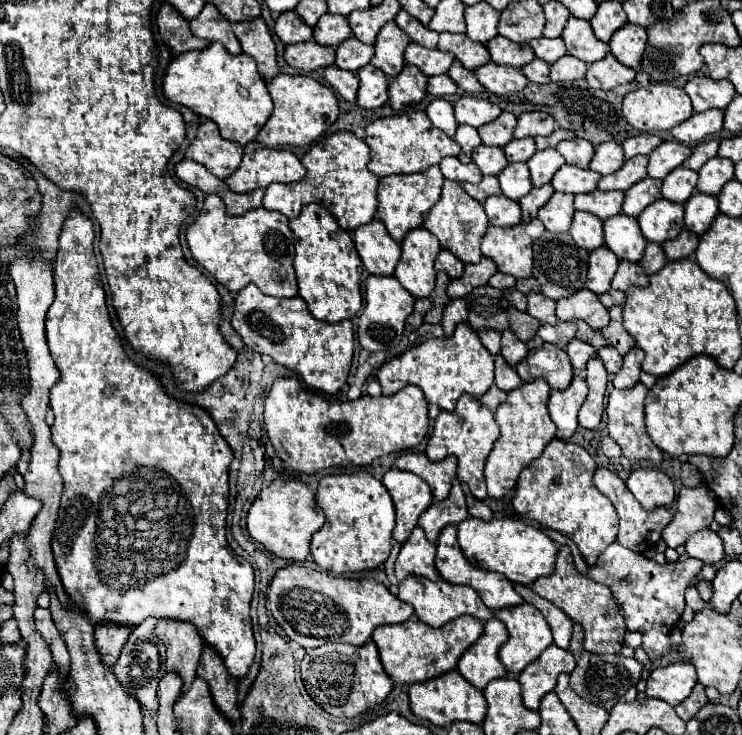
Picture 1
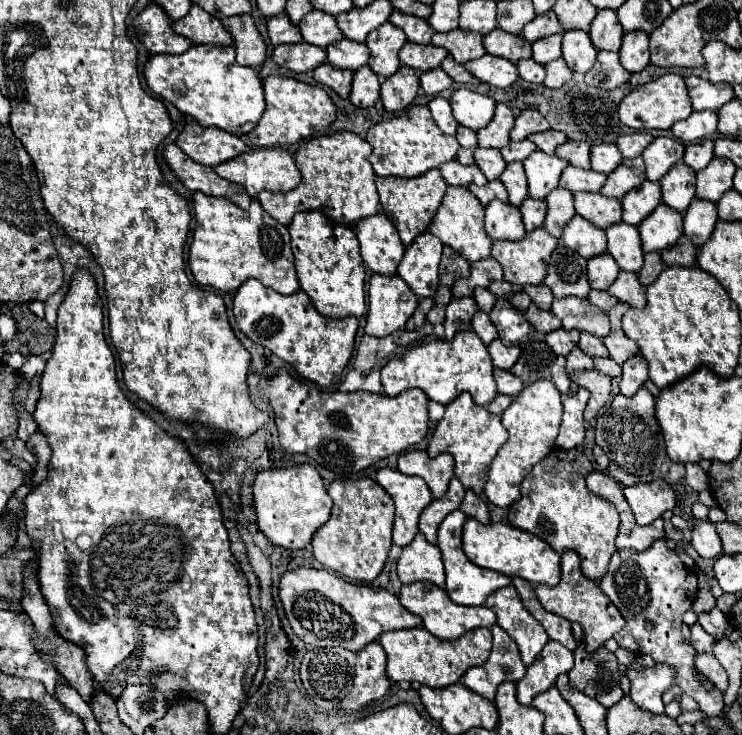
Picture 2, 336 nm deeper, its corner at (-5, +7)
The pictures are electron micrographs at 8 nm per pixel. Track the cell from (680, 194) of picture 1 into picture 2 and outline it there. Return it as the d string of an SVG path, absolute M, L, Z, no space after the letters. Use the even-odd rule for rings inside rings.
M678 161L666 173L666 177L662 177L660 185L662 201L678 213L684 213L696 195L696 171L690 169L684 161Z

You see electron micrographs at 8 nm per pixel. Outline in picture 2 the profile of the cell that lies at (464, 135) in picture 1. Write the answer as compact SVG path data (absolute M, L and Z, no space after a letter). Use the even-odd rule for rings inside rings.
M458 127L458 133L456 133L456 139L458 139L458 143L462 145L462 149L470 149L470 151L474 151L478 145L476 145L476 131L472 131L472 129L468 129L468 127Z

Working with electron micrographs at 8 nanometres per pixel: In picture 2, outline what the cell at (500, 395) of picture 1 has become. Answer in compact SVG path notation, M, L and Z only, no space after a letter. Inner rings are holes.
M498 393L496 399L490 401L490 403L486 405L486 409L488 409L490 413L494 413L494 415L502 415L502 411L504 411L510 403L512 403L512 397L510 397L510 395L502 395L502 393Z

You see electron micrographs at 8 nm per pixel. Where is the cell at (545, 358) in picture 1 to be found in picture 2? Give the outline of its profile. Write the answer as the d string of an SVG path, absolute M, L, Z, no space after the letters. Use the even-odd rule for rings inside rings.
M530 341L522 347L522 355L510 369L516 377L522 377L524 385L538 379L550 379L560 393L574 393L578 385L570 379L566 371L566 359L556 355L544 341Z

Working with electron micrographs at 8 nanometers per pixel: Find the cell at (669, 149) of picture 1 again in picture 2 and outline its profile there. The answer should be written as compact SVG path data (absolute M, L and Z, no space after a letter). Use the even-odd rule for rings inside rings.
M656 137L652 145L646 147L646 153L642 153L646 163L646 177L650 181L660 181L668 169L678 163L684 155L684 145L672 137Z

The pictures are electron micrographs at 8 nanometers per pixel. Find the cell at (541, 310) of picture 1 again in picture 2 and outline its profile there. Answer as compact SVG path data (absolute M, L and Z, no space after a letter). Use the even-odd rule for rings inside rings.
M534 303L528 307L528 311L524 315L540 333L550 333L550 331L556 331L562 327L562 321L558 321L558 317L552 311L544 311L544 309L536 307Z

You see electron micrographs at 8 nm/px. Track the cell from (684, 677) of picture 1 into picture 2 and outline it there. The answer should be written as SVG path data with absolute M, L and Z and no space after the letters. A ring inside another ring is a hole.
M654 665L644 667L640 671L630 669L626 673L630 679L630 699L636 701L638 707L648 709L652 713L664 713L662 695L676 685L676 669L670 665Z

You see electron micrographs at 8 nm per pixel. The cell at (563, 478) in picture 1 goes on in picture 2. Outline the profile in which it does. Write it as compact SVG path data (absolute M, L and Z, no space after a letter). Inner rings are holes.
M552 449L546 459L532 467L532 471L524 477L520 493L522 497L510 505L508 521L510 525L534 533L544 539L558 553L572 549L578 551L582 561L582 573L600 581L608 571L610 557L616 551L616 535L618 535L618 511L614 503L608 499L594 495L586 487L586 475L592 471L590 459L578 449Z

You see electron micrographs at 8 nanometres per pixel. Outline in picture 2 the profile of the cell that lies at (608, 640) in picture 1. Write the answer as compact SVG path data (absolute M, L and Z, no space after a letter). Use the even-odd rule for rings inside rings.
M564 551L560 567L562 567L560 583L556 587L536 585L536 597L542 603L542 607L548 609L550 613L556 613L568 621L578 621L586 635L586 651L596 651L626 625L626 619L620 615L616 605L602 593L602 589L594 581L584 577L580 569L580 557L576 551Z

